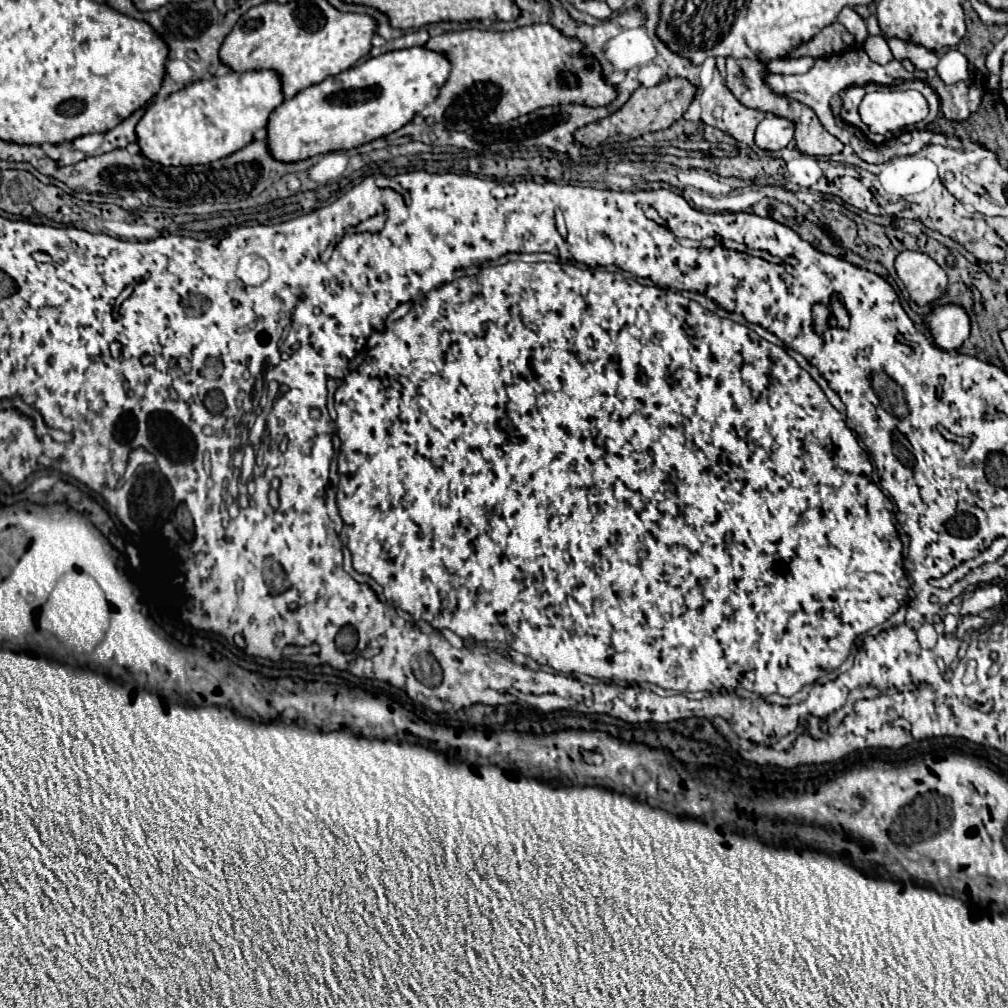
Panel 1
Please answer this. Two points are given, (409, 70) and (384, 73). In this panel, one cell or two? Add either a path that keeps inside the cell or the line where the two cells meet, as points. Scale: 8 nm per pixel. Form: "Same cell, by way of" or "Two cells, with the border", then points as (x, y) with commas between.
Same cell, by way of (395, 75)

